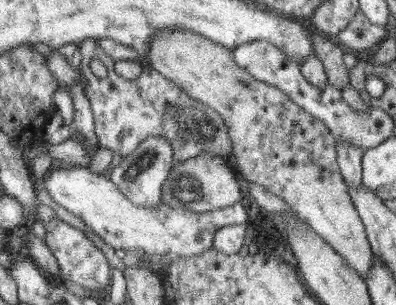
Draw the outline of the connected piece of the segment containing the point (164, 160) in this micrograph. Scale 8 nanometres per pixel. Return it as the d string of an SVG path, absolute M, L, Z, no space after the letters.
M148 137L135 152L124 156L119 166L110 169L108 167L104 172L110 173L109 180L115 182L131 202L139 206L155 208L164 205L163 185L174 162L174 149L167 137Z

